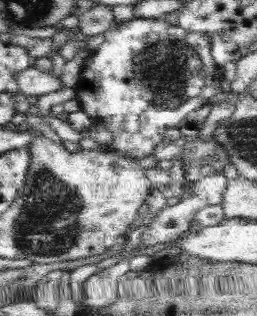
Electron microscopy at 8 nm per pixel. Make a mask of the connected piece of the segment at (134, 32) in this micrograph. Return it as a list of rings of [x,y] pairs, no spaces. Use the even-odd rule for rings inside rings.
[[[133,16],[132,19],[119,23],[116,28],[108,29],[106,38],[101,44],[101,47],[84,58],[79,74],[79,81],[74,89],[75,99],[78,100],[80,110],[84,112],[84,114],[87,114],[88,118],[93,122],[100,120],[103,123],[103,126],[112,132],[112,149],[122,157],[129,157],[130,159],[136,159],[136,161],[138,161],[144,160],[144,158],[148,156],[153,156],[156,148],[166,139],[166,131],[170,128],[178,128],[179,124],[186,118],[187,114],[203,107],[208,98],[214,96],[217,92],[220,92],[222,90],[222,81],[222,69],[211,57],[211,45],[206,35],[198,34],[196,31],[184,30],[180,25],[170,26],[163,18],[148,19]],[[130,113],[136,114],[136,118],[138,118],[138,130],[132,133],[127,132],[124,127],[124,118]]]

